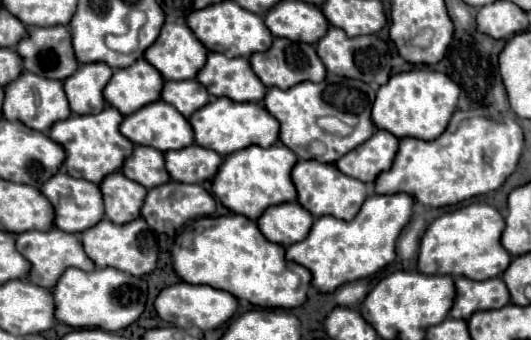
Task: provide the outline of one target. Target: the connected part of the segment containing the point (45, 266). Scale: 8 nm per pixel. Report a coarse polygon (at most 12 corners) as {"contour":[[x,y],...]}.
{"contour":[[25,231],[29,279],[53,289],[67,267],[93,271],[79,235]]}

